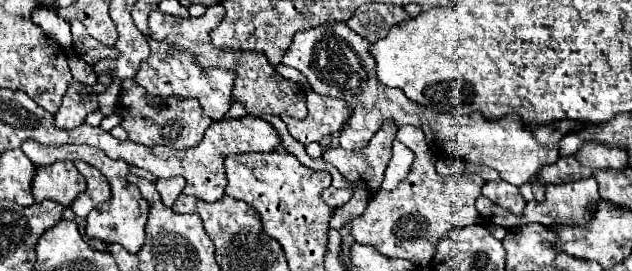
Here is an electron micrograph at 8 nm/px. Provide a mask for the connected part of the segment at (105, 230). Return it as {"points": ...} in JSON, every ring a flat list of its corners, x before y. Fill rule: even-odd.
{"points":[[26,140,26,144,22,144,20,148,36,166,48,166,48,164,54,164,58,160,72,160,72,162,74,160,84,160,88,164,94,164,108,178,108,182,112,186,112,198,108,202,100,204,94,212,88,214,88,218,86,218,86,236,88,238,100,238,100,240,106,240,106,242,118,242,132,254,136,254,140,250,140,246,144,244,148,204,140,196,140,190,134,184,128,184,128,180,126,180,126,176,130,174,130,164,126,164,124,160,110,160,102,150,90,148,90,146,68,146,66,144,66,146,46,148,46,146,38,144,36,140]]}

